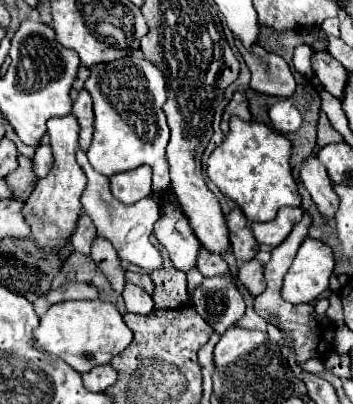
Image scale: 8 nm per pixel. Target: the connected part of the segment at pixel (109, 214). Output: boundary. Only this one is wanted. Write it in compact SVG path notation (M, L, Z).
M82 149L78 151L78 163L80 163L82 171L88 177L86 189L82 191L82 197L80 197L82 211L86 215L90 215L90 219L94 221L94 225L98 229L98 235L100 237L106 237L114 245L120 261L128 261L128 263L132 263L132 265L148 271L148 273L162 271L164 269L164 259L162 259L160 251L150 243L150 235L154 231L154 223L160 217L158 203L156 201L150 201L150 197L146 197L142 201L136 201L132 205L120 203L120 201L112 199L112 193L108 189L108 177L106 175L100 175L98 171L94 171L94 167L88 163L86 153Z

